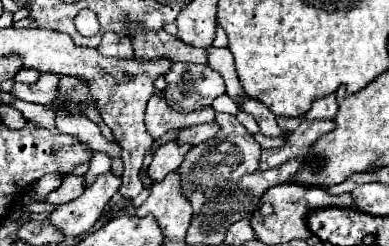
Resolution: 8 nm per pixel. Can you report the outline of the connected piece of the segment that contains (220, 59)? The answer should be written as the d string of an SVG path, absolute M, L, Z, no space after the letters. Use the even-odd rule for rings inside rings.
M210 46L206 48L208 52L208 66L212 70L216 70L224 82L226 82L226 94L230 98L238 98L244 94L240 82L238 82L238 76L236 76L236 68L234 68L234 56L228 52L228 48L216 48L216 46Z

